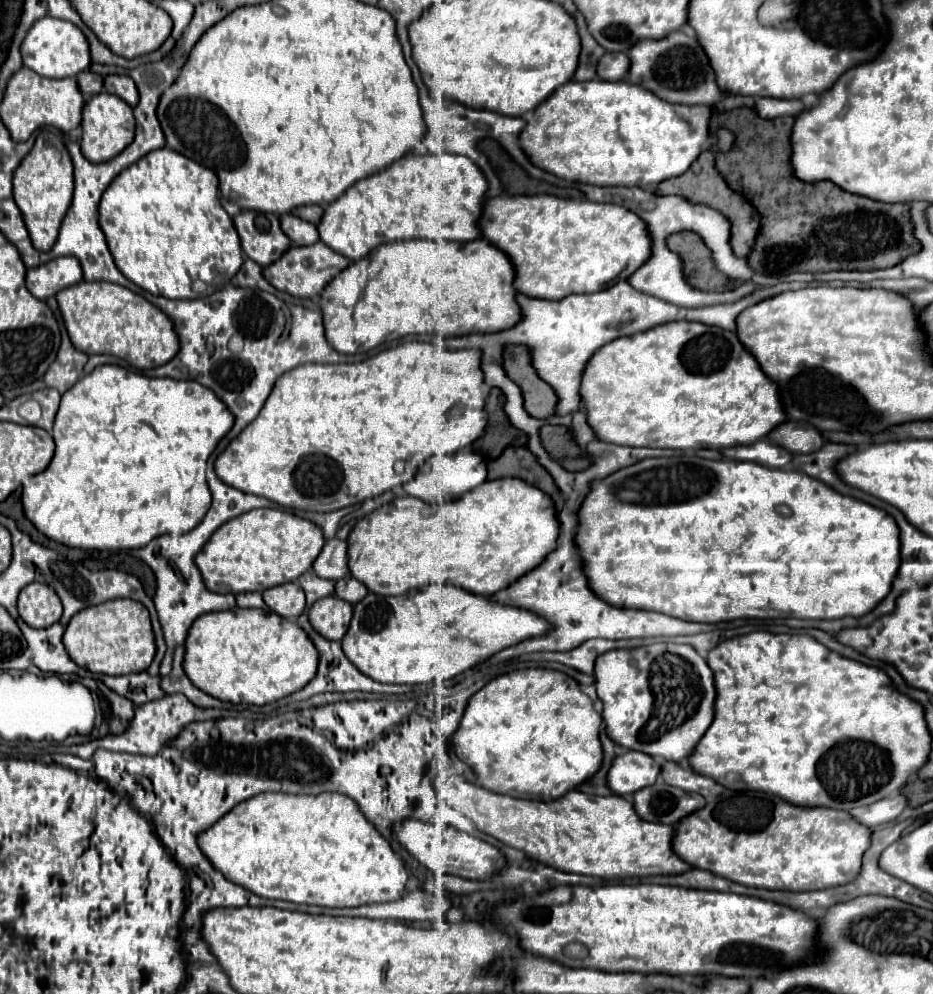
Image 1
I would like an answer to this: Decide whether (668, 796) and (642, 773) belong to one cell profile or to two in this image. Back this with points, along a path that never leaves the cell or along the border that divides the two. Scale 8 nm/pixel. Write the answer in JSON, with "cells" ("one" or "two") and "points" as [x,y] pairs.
{"cells":"two","points":[[630,798],[633,793],[649,788],[659,777]]}

